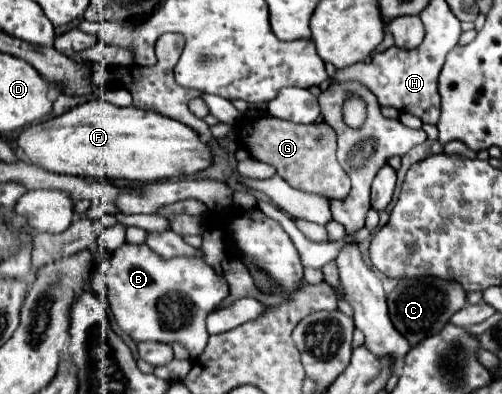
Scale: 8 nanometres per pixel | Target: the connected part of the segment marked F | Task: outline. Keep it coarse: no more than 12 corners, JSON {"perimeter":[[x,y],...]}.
{"perimeter":[[103,98],[25,128],[49,172],[101,182],[197,174],[193,128]]}

